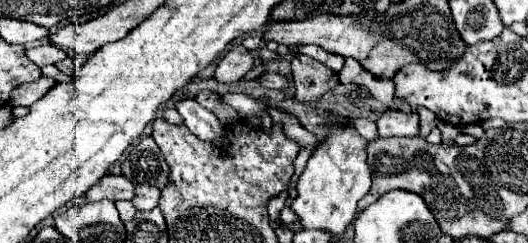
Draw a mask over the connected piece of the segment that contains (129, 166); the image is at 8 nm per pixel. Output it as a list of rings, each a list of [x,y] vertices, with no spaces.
[[[151,134],[135,140],[121,162],[123,176],[135,184],[133,204],[137,210],[151,210],[157,206],[161,190],[167,184],[169,166]]]

